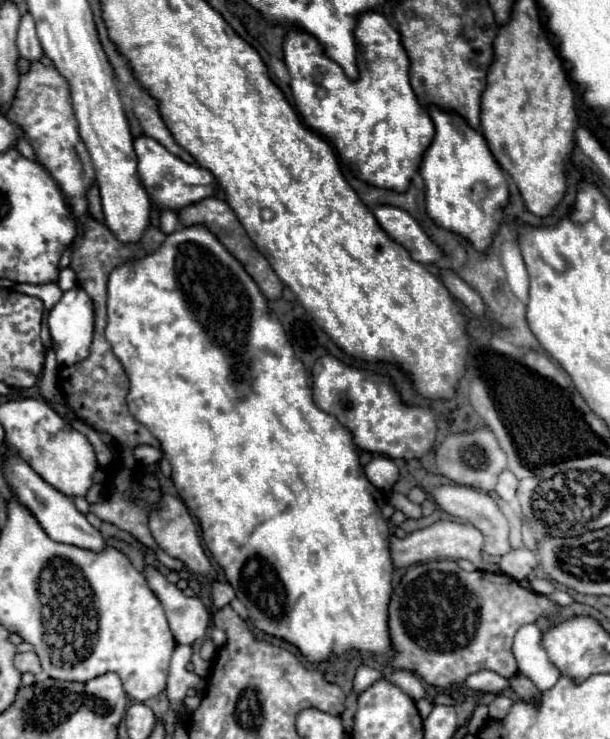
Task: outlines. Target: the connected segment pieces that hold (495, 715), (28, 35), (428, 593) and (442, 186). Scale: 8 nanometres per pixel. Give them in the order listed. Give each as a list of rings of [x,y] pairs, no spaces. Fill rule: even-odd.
[[[498,695],[498,697],[490,703],[490,719],[494,719],[494,721],[504,719],[510,707],[512,707],[512,701],[510,701],[508,697],[504,697],[504,695]]]
[[[24,13],[22,21],[20,21],[18,51],[28,61],[40,61],[42,59],[42,47],[40,47],[40,41],[36,37],[36,29],[34,29],[34,21],[32,21],[30,13]]]
[[[430,561],[430,563],[418,563],[418,565],[408,567],[408,571],[406,571],[406,575],[402,577],[400,585],[394,589],[394,595],[392,595],[392,599],[390,599],[390,609],[388,609],[388,611],[390,611],[390,635],[392,635],[394,649],[396,649],[396,657],[392,659],[394,669],[414,671],[414,673],[418,673],[426,683],[430,683],[430,685],[434,685],[434,687],[438,687],[438,689],[444,689],[444,691],[446,691],[446,689],[452,691],[452,689],[464,689],[466,677],[472,675],[472,673],[476,673],[476,671],[480,671],[480,669],[492,669],[492,671],[500,673],[502,677],[512,677],[512,675],[516,675],[516,673],[518,673],[518,667],[516,667],[516,659],[514,659],[512,649],[510,649],[510,647],[512,647],[514,633],[516,633],[522,625],[526,625],[526,623],[536,623],[536,621],[542,619],[542,617],[550,619],[552,615],[556,615],[556,613],[560,611],[560,605],[554,603],[554,601],[550,601],[548,597],[544,597],[544,595],[540,595],[540,593],[534,593],[534,591],[522,587],[518,581],[514,581],[512,577],[508,577],[508,575],[504,575],[504,573],[490,573],[490,571],[472,571],[472,573],[468,573],[468,571],[462,571],[454,561]]]
[[[430,105],[428,113],[434,121],[436,135],[420,163],[420,175],[426,183],[426,211],[440,227],[466,237],[478,251],[486,251],[492,233],[498,229],[494,215],[508,199],[506,175],[494,159],[484,135],[470,127],[462,115],[440,109],[438,105]],[[476,183],[484,183],[488,189],[480,201],[472,199]]]

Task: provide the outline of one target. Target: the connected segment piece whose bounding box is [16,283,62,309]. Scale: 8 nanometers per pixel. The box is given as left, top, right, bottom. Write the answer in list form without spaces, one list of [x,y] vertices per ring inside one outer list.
[[[48,283],[48,285],[16,285],[16,289],[20,293],[40,297],[44,301],[46,309],[52,309],[58,303],[58,299],[62,297],[62,291],[60,291],[60,287],[56,283]]]

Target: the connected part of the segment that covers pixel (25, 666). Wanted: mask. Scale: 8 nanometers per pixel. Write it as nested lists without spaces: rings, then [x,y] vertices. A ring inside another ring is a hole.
[[[18,653],[16,659],[14,659],[14,663],[16,663],[16,667],[18,667],[20,673],[30,671],[30,673],[38,675],[42,671],[42,665],[40,665],[40,659],[38,659],[36,653]]]

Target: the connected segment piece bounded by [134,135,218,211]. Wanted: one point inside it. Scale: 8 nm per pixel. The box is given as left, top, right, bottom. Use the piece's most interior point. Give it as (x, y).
(171, 183)

